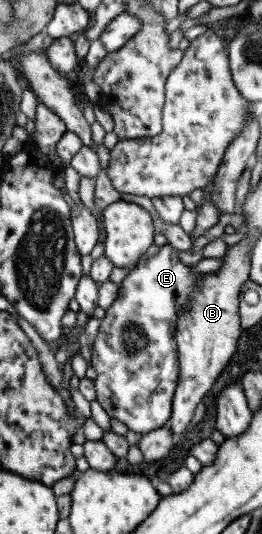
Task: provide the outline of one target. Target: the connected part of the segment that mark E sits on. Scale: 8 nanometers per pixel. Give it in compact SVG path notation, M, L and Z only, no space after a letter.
M166 243L158 249L153 257L145 261L140 259L133 264L132 269L120 282L115 300L104 309L104 316L99 319L93 352L87 363L97 374L92 382L96 401L105 414L139 434L161 428L169 421L179 374L178 350L173 336L176 314L188 311L190 294L195 290L196 282L203 276L203 273L192 272L189 265L181 263L175 255L177 250L169 244Z

